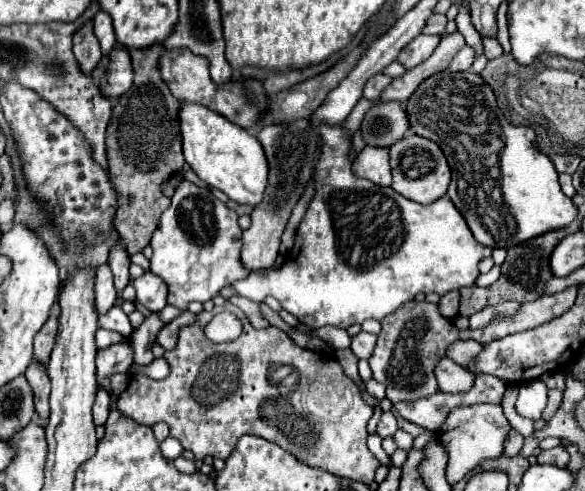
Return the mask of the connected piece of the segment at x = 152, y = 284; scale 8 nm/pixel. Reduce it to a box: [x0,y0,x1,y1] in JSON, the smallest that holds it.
[131,271,167,311]

